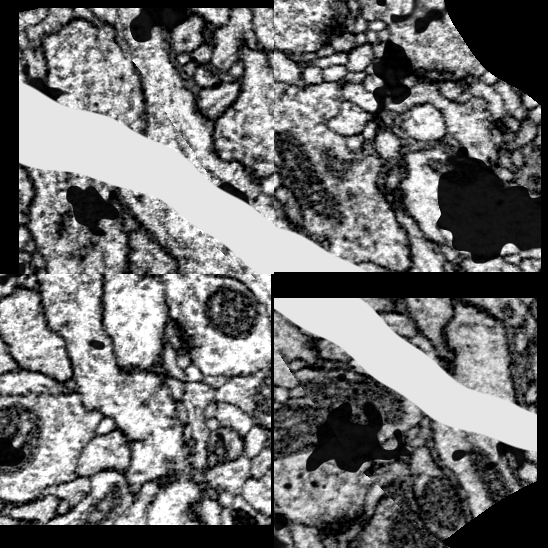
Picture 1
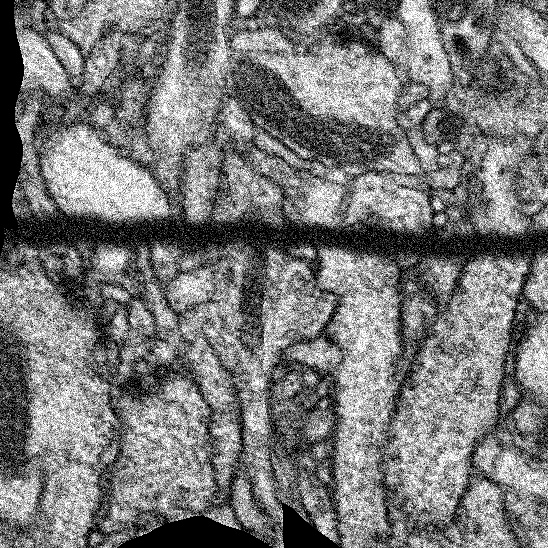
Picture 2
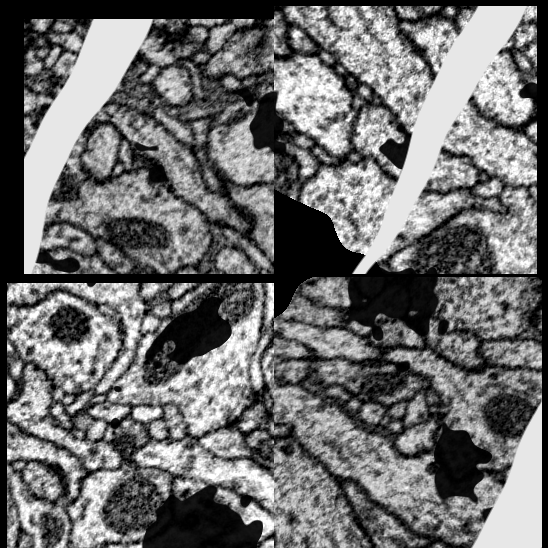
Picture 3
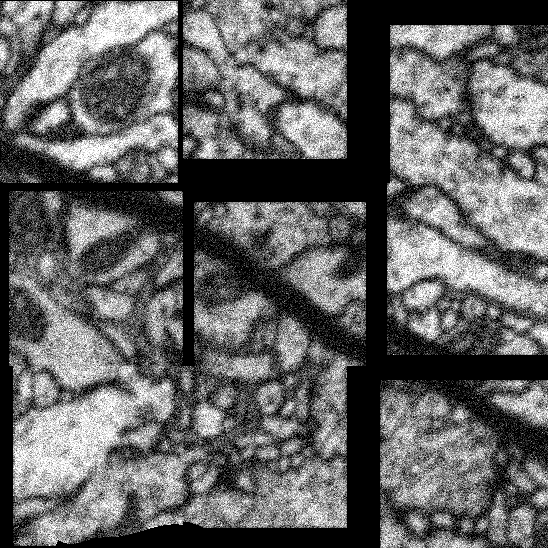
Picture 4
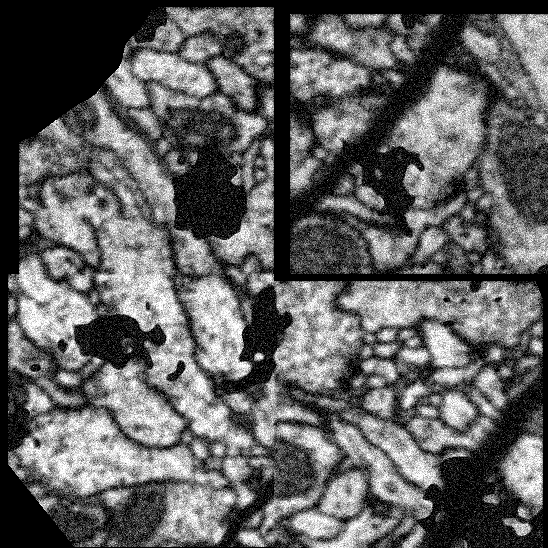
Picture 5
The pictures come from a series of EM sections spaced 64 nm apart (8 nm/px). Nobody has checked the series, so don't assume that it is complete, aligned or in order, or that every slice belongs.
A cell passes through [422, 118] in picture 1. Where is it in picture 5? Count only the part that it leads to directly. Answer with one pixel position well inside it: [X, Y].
[457, 410]

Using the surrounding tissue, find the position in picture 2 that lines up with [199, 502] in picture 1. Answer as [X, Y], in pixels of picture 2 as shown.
[491, 88]

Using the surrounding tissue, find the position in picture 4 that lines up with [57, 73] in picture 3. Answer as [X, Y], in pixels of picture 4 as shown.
[274, 386]

